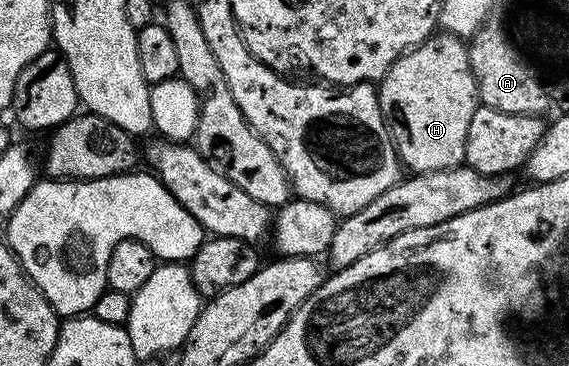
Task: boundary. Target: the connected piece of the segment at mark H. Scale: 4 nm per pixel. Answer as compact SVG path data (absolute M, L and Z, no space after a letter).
M435 34L429 40L422 44L417 44L410 51L402 55L395 64L392 65L386 75L382 77L377 85L378 101L380 102L380 110L384 114L387 124L390 126L390 135L394 138L394 145L398 151L398 159L411 173L416 172L435 172L436 170L448 170L449 168L457 168L465 161L466 143L468 142L468 126L472 123L472 114L479 108L480 101L478 99L478 87L474 81L472 74L472 66L470 65L470 54L468 44L461 36L452 36L449 34Z

